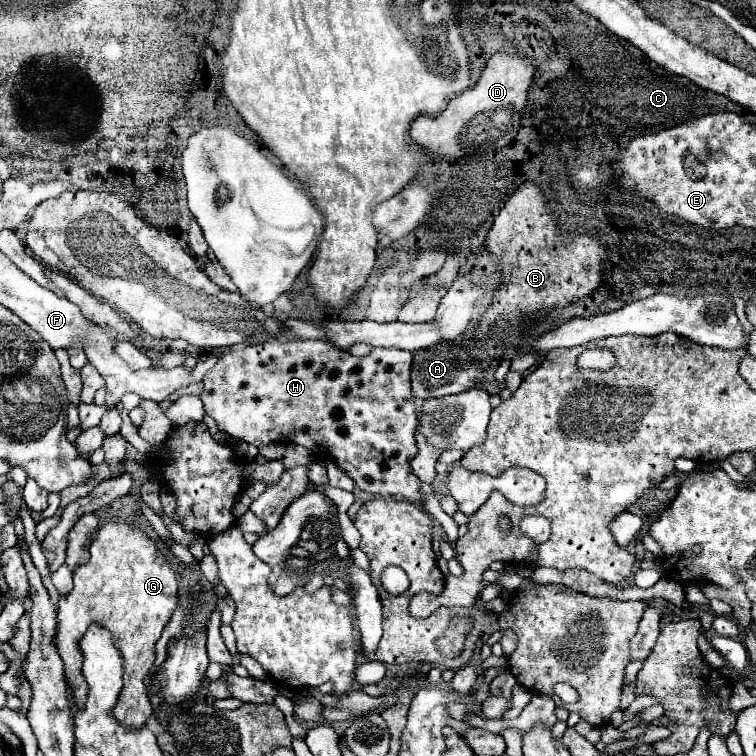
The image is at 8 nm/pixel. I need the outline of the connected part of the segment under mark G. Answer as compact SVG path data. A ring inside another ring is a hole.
M106 522L96 530L96 540L90 546L90 558L86 564L76 568L74 572L74 588L70 594L60 596L58 600L58 634L54 644L58 646L58 654L62 656L64 670L66 670L66 682L70 682L70 694L78 706L86 702L86 680L82 678L82 650L78 650L78 642L82 640L82 634L88 630L90 624L102 624L112 634L114 646L118 648L122 660L124 660L124 686L118 696L118 702L114 706L114 718L130 728L142 728L150 714L152 706L148 700L148 690L144 684L144 678L148 676L154 660L156 660L156 642L162 636L164 626L174 614L174 608L178 606L178 584L176 576L164 558L164 554L154 546L154 542L140 530L130 524L116 524L116 522Z

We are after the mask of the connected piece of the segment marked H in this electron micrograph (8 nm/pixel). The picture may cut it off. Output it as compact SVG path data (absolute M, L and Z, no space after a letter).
M268 340L264 344L254 344L254 346L238 346L220 356L216 366L206 372L204 382L204 392L200 394L200 400L204 402L204 410L208 416L212 416L218 424L218 430L226 432L228 436L236 440L244 440L254 444L256 448L262 448L272 442L284 442L284 444L300 444L308 448L310 452L322 450L326 456L338 464L338 468L350 476L356 484L356 488L368 492L368 494L378 494L378 496L394 496L394 498L404 498L408 502L418 502L424 504L424 496L420 490L420 480L418 476L410 470L410 458L418 454L416 442L414 442L414 430L416 430L416 414L414 414L414 396L412 396L412 386L410 386L410 368L412 368L412 354L406 350L396 350L396 348L374 348L368 356L356 358L350 352L340 352L328 342L322 340Z

